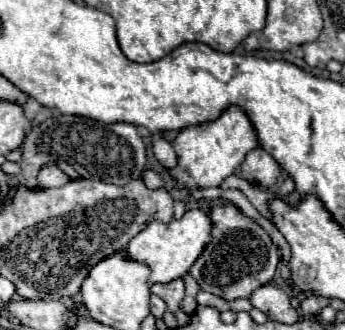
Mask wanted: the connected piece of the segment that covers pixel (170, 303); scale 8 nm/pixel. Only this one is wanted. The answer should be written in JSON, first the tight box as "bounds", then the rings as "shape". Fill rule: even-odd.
{"bounds":[151,280,185,314],"shape":[[[173,280],[173,282],[167,282],[167,284],[153,284],[151,286],[151,292],[157,294],[159,298],[165,300],[167,304],[167,310],[171,314],[175,314],[181,306],[181,300],[183,300],[183,294],[185,294],[185,288],[183,288],[183,280]]]}

